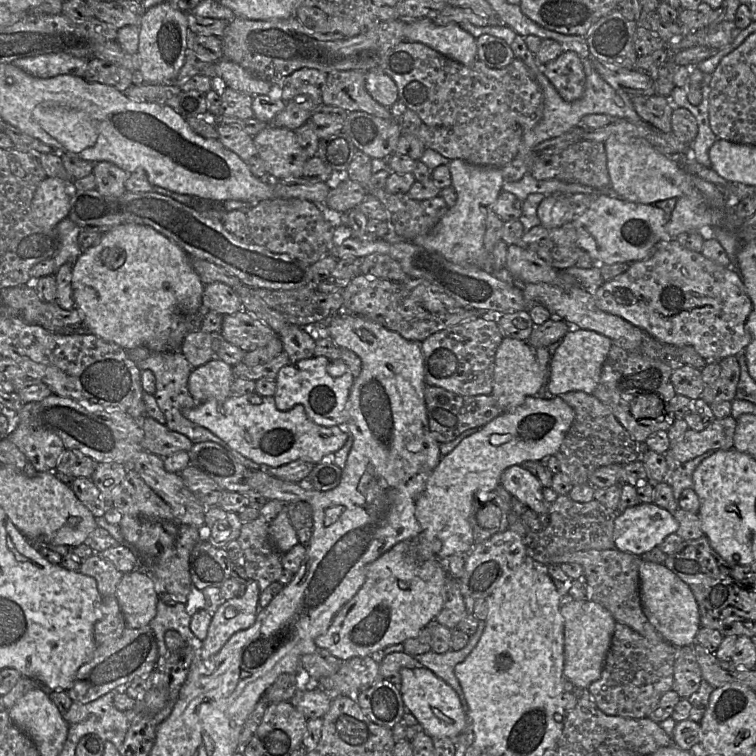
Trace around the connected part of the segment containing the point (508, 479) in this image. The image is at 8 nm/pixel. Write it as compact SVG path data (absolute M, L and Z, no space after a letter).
M521 465L507 468L501 475L500 484L520 502L537 514L547 514L549 505L545 501L538 478Z

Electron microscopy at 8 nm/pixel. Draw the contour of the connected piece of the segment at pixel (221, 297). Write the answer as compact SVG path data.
M213 282L204 286L201 305L222 315L243 310L241 299L235 290L222 282Z

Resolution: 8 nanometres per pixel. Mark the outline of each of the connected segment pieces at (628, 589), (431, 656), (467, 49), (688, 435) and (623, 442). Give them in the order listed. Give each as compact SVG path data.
M616 548L608 550L568 551L550 557L550 563L577 563L584 571L583 579L591 589L591 599L606 608L616 622L623 623L644 636L653 643L665 641L661 634L647 619L640 600L639 567L642 562L640 556L621 552Z
M479 621L476 631L469 636L468 643L460 650L449 650L445 653L435 653L430 650L425 654L415 657L423 667L431 670L435 673L435 675L447 682L457 692L465 709L466 701L464 693L454 673L454 668L470 654L478 643L484 629L485 621Z
M429 18L408 20L404 37L405 41L425 44L463 65L477 60L476 38L457 23L437 25Z
M732 416L715 418L702 431L688 429L669 450L676 460L685 463L707 451L734 449L736 427L737 419Z
M571 391L560 397L574 410L575 418L555 456L560 472L567 475L573 485L588 483L590 474L598 467L642 460L643 445L630 436L610 408L593 394Z

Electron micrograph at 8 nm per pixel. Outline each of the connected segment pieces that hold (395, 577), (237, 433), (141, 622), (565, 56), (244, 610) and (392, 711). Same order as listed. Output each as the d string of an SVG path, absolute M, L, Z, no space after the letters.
M402 541L395 544L391 549L383 553L379 558L368 564L366 568L366 576L363 585L358 592L345 603L341 609L334 616L329 628L325 633L315 639L317 648L328 650L333 656L342 661L354 657L367 657L371 656L374 652L382 650L388 646L404 643L408 638L417 637L421 629L430 625L435 621L436 616L441 611L444 604L444 585L445 585L446 572L441 564L436 560L419 561L417 559L416 541Z
M256 392L231 395L222 402L208 399L193 408L183 409L182 414L191 422L211 431L246 458L272 467L296 460L317 464L342 448L348 438L347 432L339 426L314 423L300 404L290 410L280 411L273 396L262 396Z
M139 571L123 574L116 588L116 598L127 627L145 627L156 616L159 595L155 583Z
M575 50L562 51L556 59L543 65L542 71L563 100L571 102L583 95L586 76L582 60Z
M248 579L243 595L223 601L215 613L203 641L200 659L217 654L235 633L250 628L256 621L258 583Z
M384 679L376 681L355 700L372 722L390 729L406 712L399 688Z

